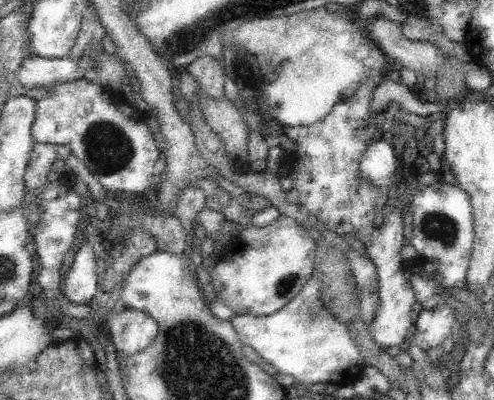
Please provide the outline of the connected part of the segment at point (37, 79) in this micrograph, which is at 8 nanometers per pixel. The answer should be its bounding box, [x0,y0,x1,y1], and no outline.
[16,56,84,90]

